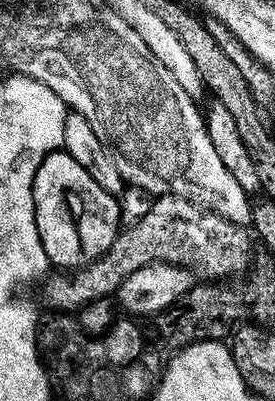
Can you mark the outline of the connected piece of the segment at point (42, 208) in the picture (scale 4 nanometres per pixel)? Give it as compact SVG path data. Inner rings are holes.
M66 150L51 152L41 162L33 178L33 206L37 230L45 246L48 265L74 270L92 264L121 231L116 193L106 192Z

